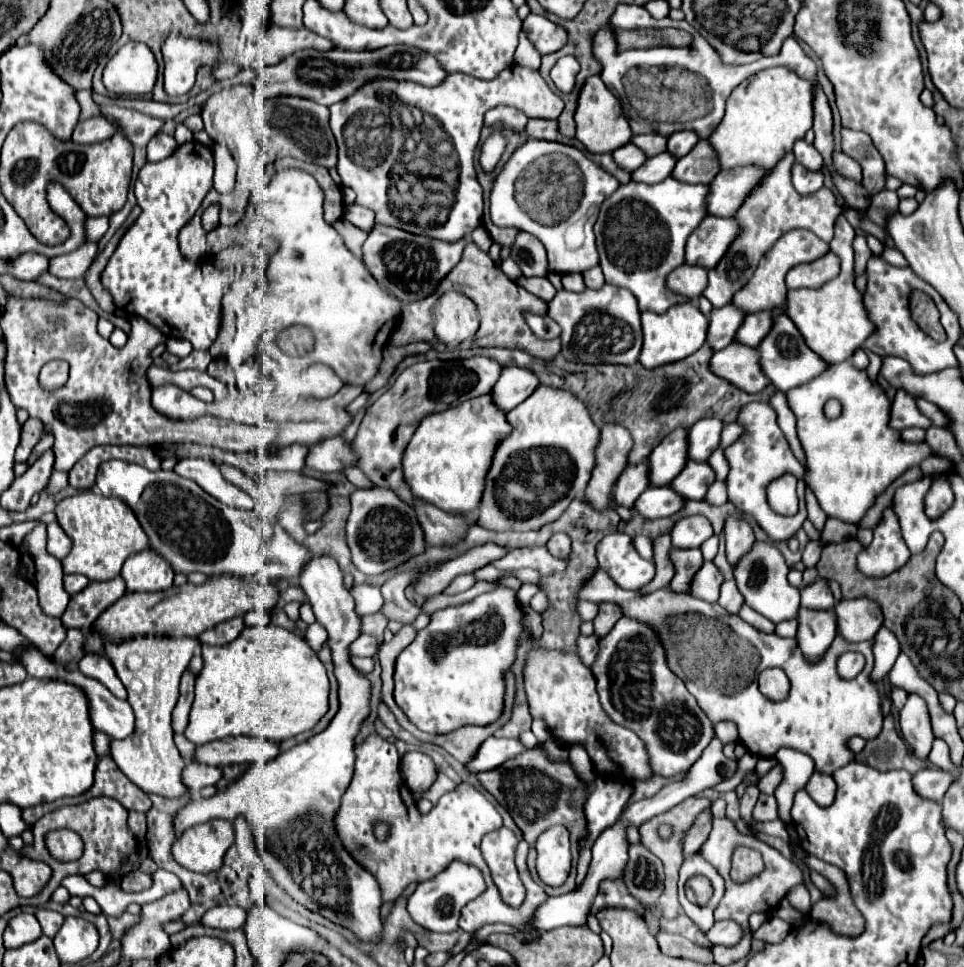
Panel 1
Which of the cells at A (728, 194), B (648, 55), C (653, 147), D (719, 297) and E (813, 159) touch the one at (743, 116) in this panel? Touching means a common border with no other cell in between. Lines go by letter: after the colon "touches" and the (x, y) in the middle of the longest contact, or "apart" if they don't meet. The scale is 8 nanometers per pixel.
A: touches (745, 165)
B: touches (752, 77)
C: apart
D: touches (779, 158)
E: touches (794, 142)

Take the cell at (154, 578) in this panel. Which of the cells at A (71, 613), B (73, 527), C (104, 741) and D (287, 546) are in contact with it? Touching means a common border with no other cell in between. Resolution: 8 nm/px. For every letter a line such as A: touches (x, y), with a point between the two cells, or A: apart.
A: touches (123, 582)
B: touches (128, 557)
C: apart
D: touches (162, 558)

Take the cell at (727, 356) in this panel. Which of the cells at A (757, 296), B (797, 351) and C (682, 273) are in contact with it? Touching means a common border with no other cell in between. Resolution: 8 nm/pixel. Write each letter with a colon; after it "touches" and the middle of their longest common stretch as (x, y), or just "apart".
A: apart
B: touches (760, 366)
C: apart

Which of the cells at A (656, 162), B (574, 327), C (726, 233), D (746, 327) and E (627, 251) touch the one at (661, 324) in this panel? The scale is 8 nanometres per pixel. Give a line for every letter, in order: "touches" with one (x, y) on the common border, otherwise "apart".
A: apart
B: touches (642, 336)
C: apart
D: apart
E: touches (665, 310)

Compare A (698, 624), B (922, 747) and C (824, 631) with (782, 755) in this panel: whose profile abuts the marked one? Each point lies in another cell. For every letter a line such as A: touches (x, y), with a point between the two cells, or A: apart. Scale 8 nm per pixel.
A: touches (799, 751)
B: apart
C: apart

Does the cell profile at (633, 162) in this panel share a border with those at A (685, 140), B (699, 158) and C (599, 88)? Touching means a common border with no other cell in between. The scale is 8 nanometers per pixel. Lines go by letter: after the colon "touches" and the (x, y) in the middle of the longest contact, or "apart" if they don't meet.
A: apart
B: apart
C: touches (619, 146)

